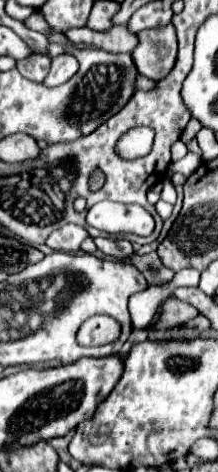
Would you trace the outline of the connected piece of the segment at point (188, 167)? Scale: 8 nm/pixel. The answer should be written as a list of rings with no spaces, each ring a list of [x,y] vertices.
[[[188,151],[184,159],[170,163],[166,174],[170,173],[172,175],[174,173],[182,173],[182,175],[189,177],[196,169],[198,169],[200,163],[202,163],[202,159],[200,159],[197,154]]]

